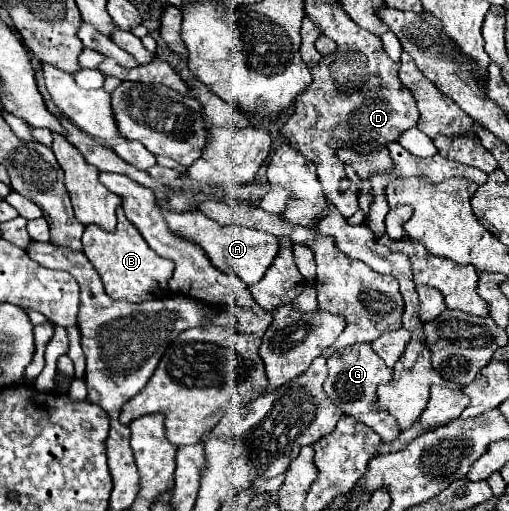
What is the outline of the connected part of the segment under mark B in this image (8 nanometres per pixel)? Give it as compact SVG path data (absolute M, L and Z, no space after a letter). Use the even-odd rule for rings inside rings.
M122 207L118 209L118 227L114 233L106 233L96 225L88 225L82 235L82 245L84 245L84 255L100 273L106 295L110 299L140 303L140 301L160 299L164 291L168 291L168 279L172 277L174 263L170 259L162 259L144 243L138 229L134 229L134 225L130 225L130 221L124 217Z

